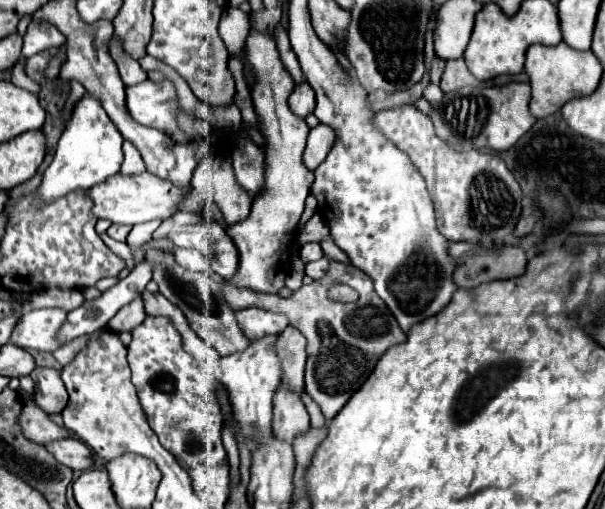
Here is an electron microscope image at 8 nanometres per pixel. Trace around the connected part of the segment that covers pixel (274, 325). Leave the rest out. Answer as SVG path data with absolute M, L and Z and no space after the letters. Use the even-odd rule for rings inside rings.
M260 308L238 310L234 316L236 316L240 330L250 340L258 340L268 334L280 334L288 326L288 322L286 322L286 318L282 318L282 314L274 314L274 312L260 310Z

